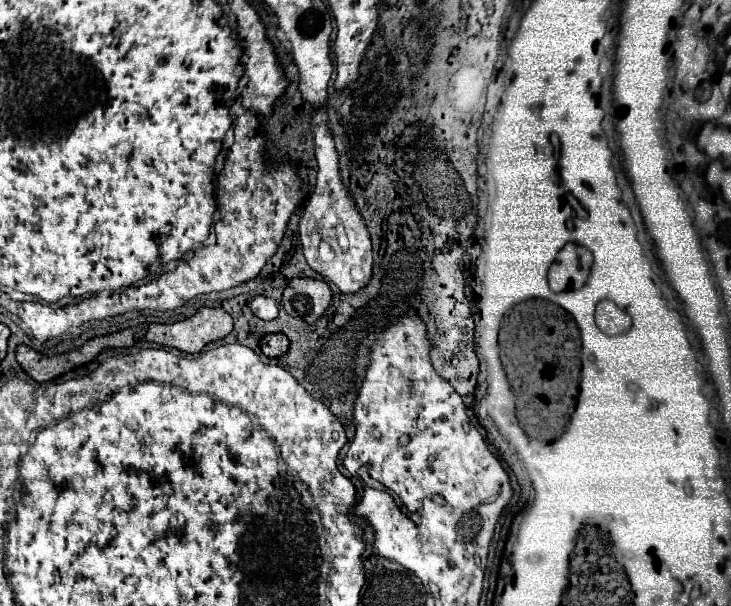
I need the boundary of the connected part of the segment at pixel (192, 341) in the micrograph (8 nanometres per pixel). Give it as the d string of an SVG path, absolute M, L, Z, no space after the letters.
M201 308L195 316L175 324L149 324L145 340L197 354L205 344L225 338L233 330L233 318L223 308Z

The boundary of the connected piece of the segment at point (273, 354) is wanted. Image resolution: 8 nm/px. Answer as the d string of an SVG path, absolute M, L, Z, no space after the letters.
M267 334L261 340L261 352L267 358L281 358L289 350L289 340L283 334Z

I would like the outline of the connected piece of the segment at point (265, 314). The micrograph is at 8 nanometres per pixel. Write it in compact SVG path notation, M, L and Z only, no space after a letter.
M255 296L253 302L251 302L251 310L253 310L253 314L255 314L257 318L261 318L261 320L273 320L273 318L277 318L279 306L277 306L277 302L275 302L273 298L269 298L269 296Z

